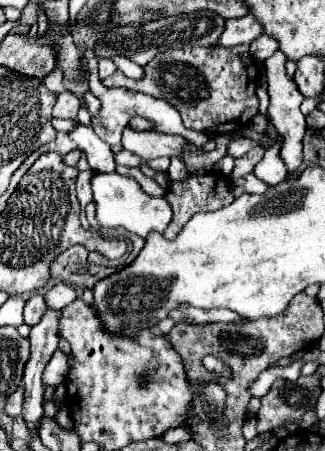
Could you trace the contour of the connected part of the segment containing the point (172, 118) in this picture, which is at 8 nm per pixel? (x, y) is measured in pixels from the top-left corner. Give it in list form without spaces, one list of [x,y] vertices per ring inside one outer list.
[[[87,48],[84,55],[88,60],[88,67],[90,69],[89,89],[91,89],[91,93],[101,101],[99,113],[91,117],[91,127],[93,127],[95,135],[97,135],[99,139],[103,139],[103,141],[109,143],[109,145],[119,145],[119,143],[121,143],[121,131],[125,129],[125,125],[129,123],[129,119],[131,119],[133,115],[141,115],[141,117],[147,117],[147,119],[151,119],[151,121],[155,123],[155,131],[173,133],[173,135],[183,135],[183,137],[187,137],[191,143],[195,143],[195,145],[199,145],[199,147],[209,141],[207,133],[185,129],[183,123],[181,123],[179,111],[177,111],[173,105],[169,105],[165,99],[155,99],[155,97],[151,97],[151,95],[133,93],[133,91],[127,91],[127,89],[109,89],[109,87],[103,87],[103,83],[101,83],[98,78],[98,64],[94,52]]]

